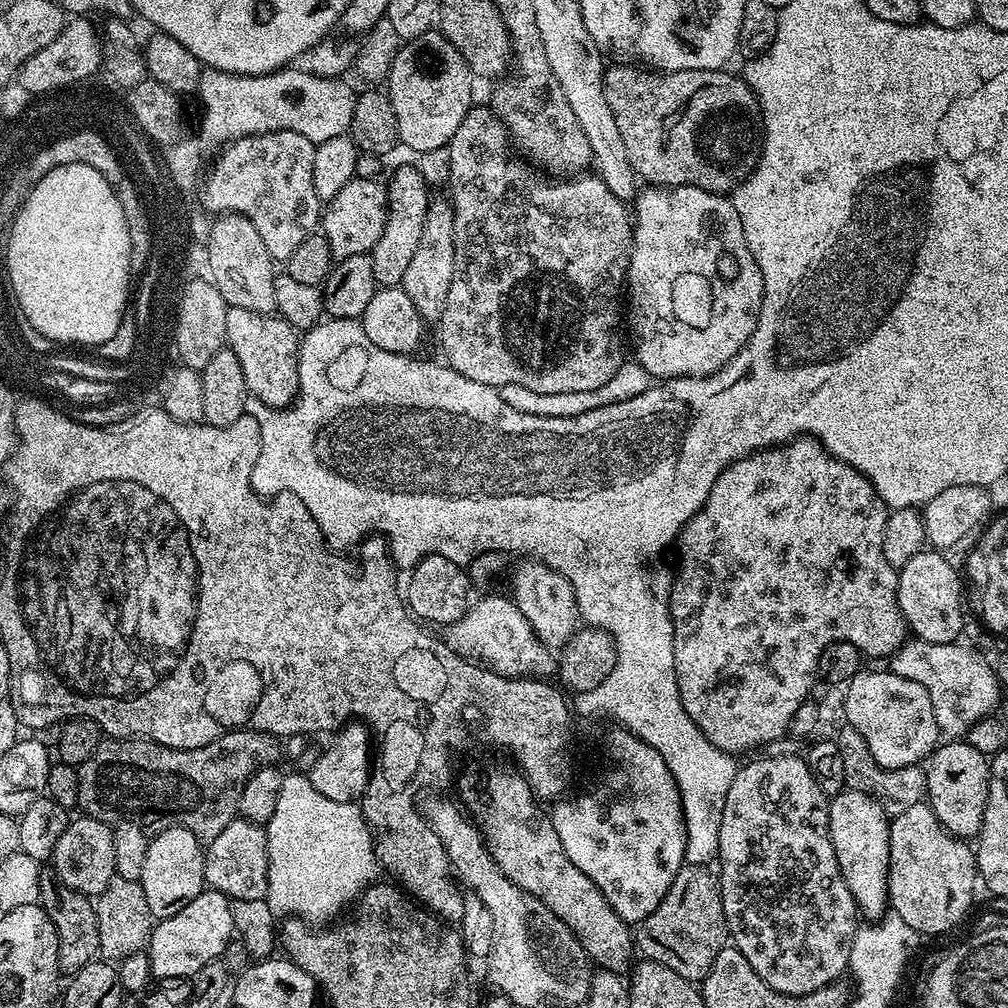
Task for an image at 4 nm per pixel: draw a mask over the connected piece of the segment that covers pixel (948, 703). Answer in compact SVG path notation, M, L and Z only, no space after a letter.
M909 638L890 658L890 670L902 678L918 682L930 694L934 706L934 718L944 738L967 737L970 726L984 716L991 716L1000 704L1002 689L996 677L995 667L983 651L964 642L935 644Z

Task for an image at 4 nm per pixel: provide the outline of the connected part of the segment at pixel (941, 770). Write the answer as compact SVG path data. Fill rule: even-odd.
M944 742L926 761L928 790L926 802L934 810L938 822L952 836L979 837L988 797L989 757L983 756L967 742Z

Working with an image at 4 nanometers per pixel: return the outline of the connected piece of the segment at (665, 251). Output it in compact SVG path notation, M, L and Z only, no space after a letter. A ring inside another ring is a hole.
M648 186L637 195L634 201L634 223L632 226L632 253L628 263L628 279L626 281L626 300L632 303L632 332L636 335L635 359L649 372L653 378L671 378L674 376L708 376L716 372L754 334L756 323L760 317L760 307L764 297L764 279L758 270L758 262L754 262L754 254L750 254L750 246L746 246L746 234L742 230L742 218L738 210L734 210L731 199L718 192L707 192L698 186L678 186L662 188Z

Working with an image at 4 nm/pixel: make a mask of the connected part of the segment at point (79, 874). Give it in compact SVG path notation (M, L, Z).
M83 814L69 819L66 830L62 830L62 838L58 838L58 846L54 846L50 861L51 871L58 874L70 890L78 890L83 896L95 898L110 886L110 878L114 878L114 838L112 824L103 820L96 820L93 816Z

